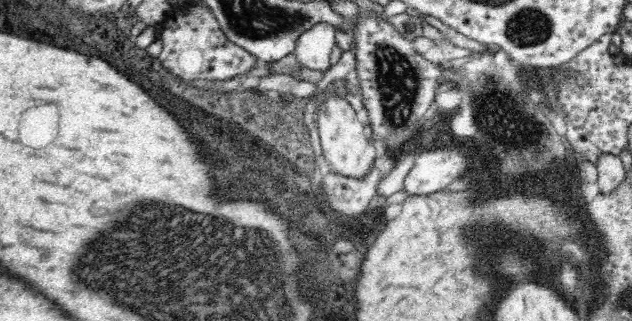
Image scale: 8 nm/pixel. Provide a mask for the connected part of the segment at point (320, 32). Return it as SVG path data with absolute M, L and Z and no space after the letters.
M318 22L296 40L298 62L306 68L324 71L331 67L330 54L334 48L334 32L337 28L329 22Z

